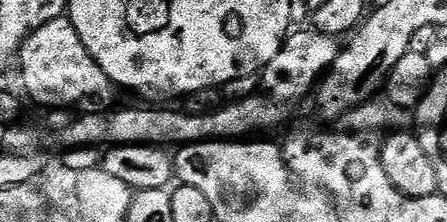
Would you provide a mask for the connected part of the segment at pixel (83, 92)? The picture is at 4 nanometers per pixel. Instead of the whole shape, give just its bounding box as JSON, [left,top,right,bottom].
[18,17,118,112]

